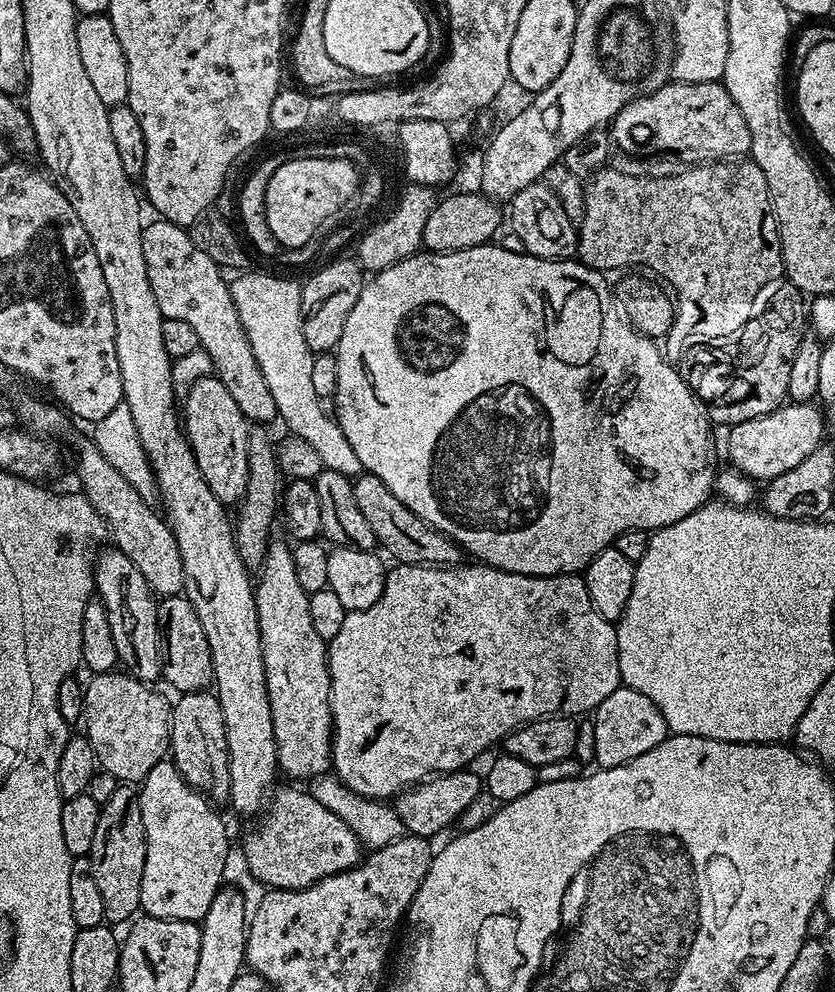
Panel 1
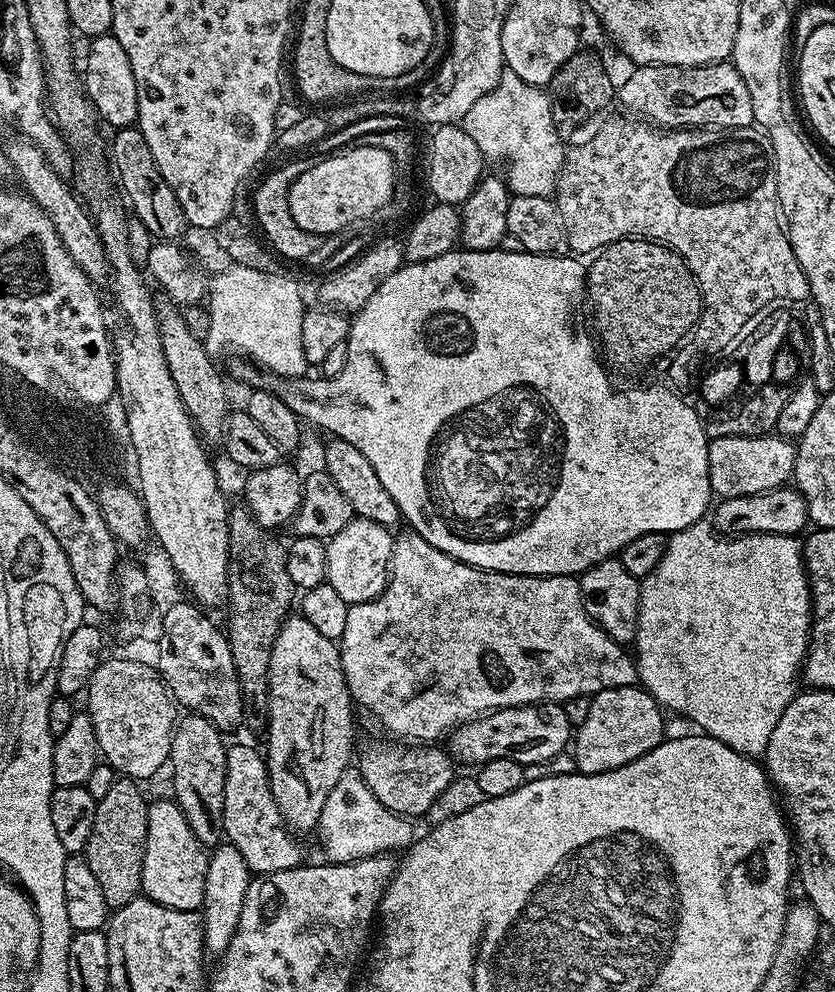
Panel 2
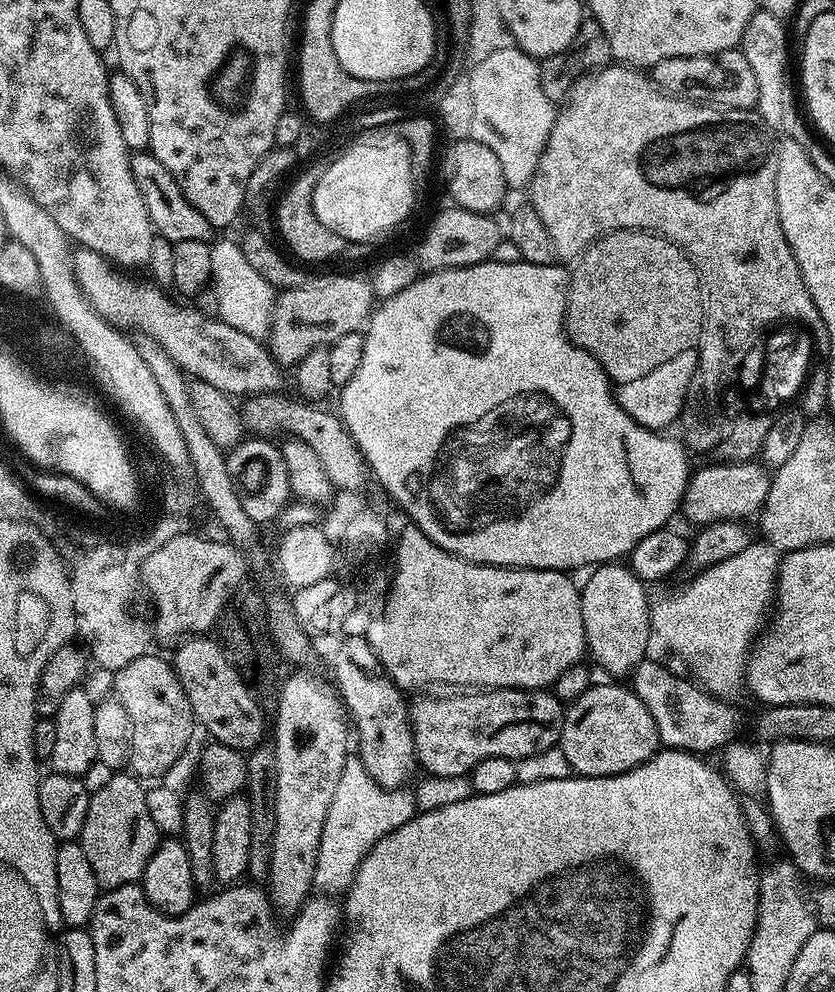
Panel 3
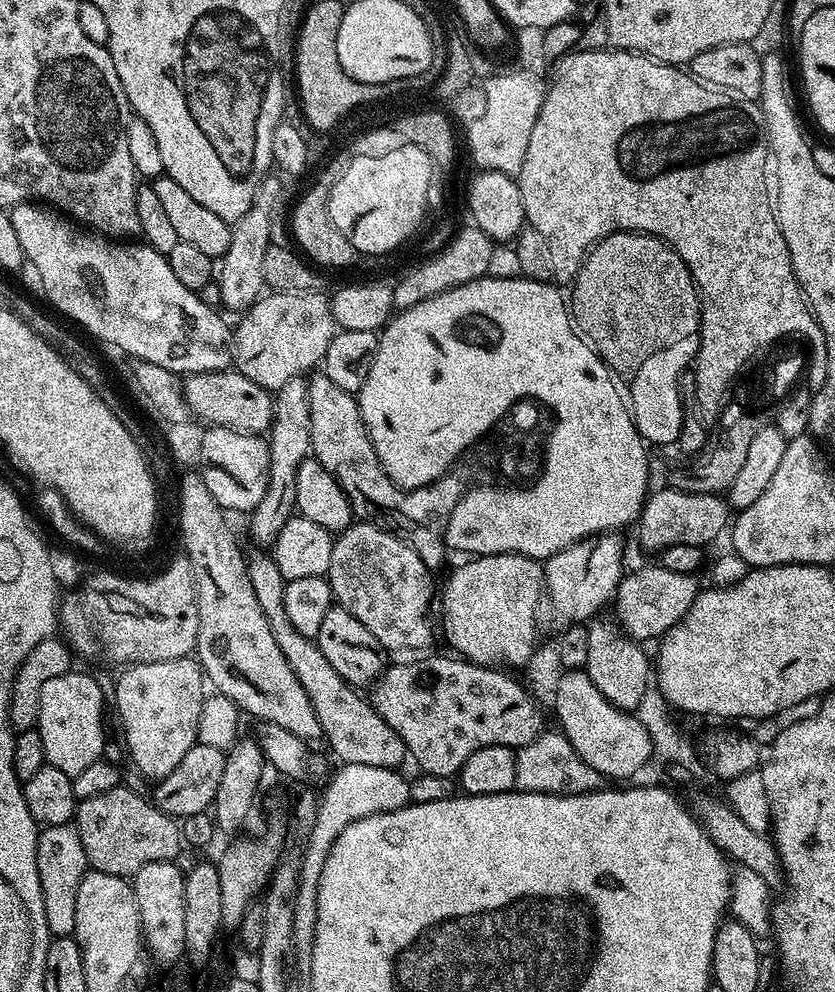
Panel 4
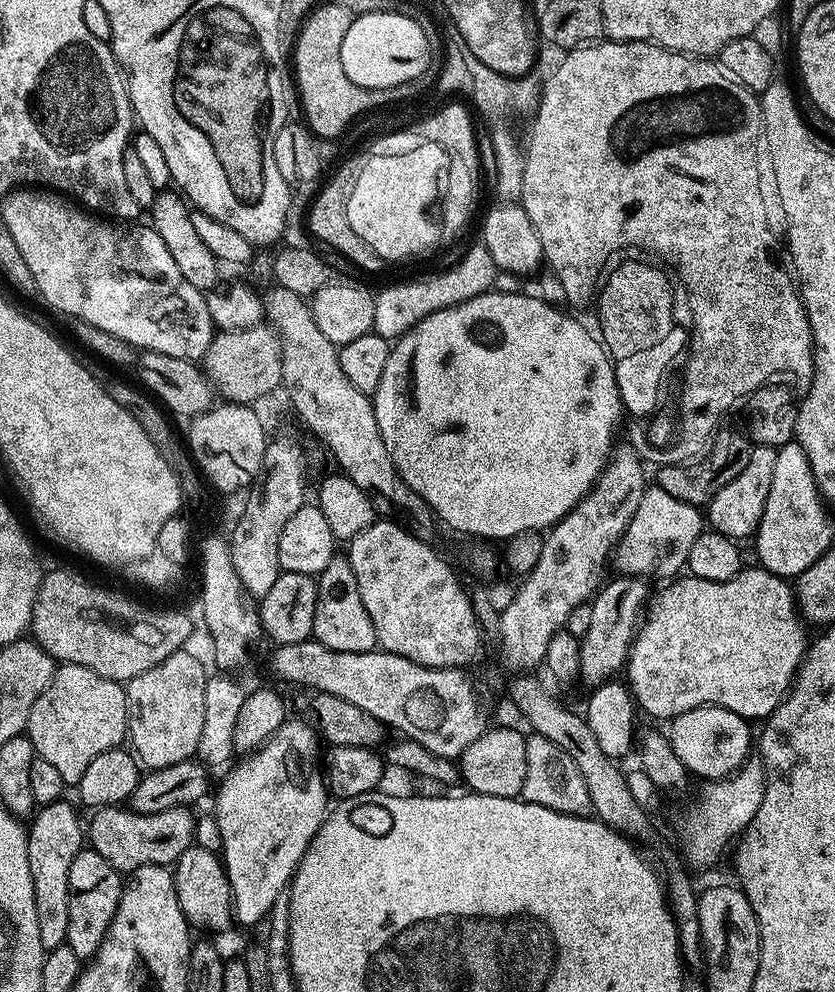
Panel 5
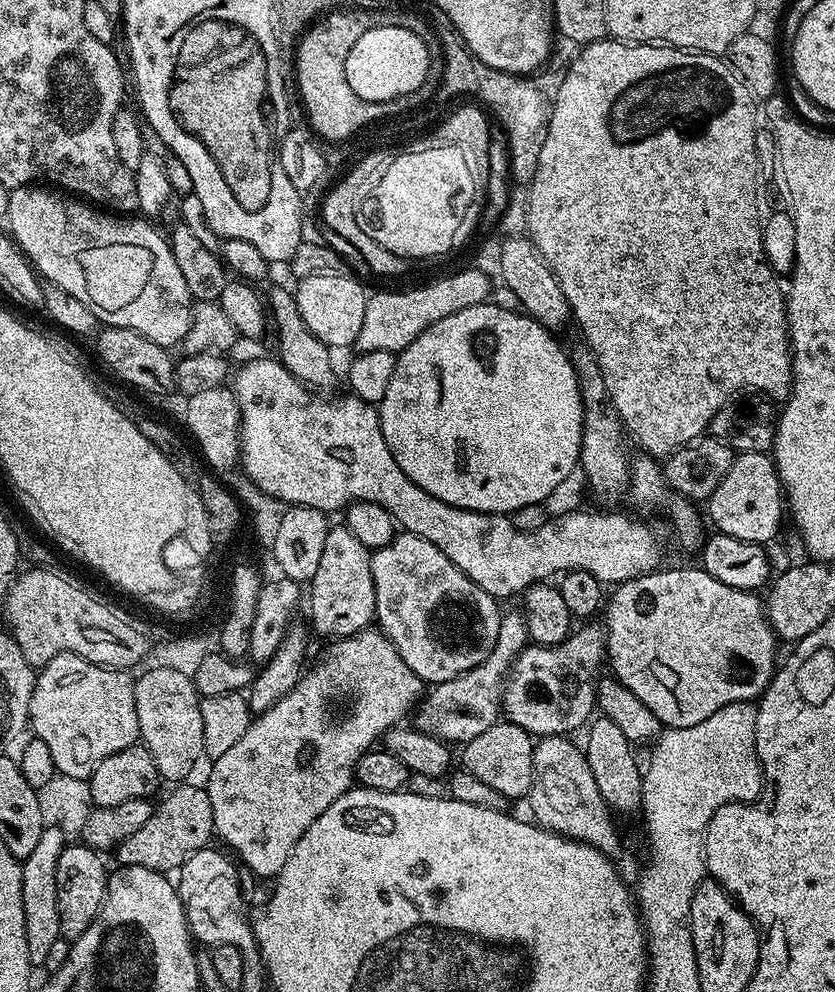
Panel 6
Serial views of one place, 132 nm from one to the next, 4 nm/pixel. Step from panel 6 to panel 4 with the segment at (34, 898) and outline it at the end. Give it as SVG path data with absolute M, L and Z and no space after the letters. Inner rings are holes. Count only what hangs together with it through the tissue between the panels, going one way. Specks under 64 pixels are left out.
M75 823L62 826L41 827L38 838L38 878L42 878L42 902L46 906L46 926L53 937L72 936L78 882L89 871L82 838L78 838Z

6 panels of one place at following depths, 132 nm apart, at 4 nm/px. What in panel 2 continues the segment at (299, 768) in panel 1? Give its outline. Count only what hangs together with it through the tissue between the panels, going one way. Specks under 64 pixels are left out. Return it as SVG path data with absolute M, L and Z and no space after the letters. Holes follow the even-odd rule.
M299 614L289 615L287 620L278 630L277 636L274 638L273 649L270 650L269 664L269 694L266 716L268 716L268 752L266 748L266 763L268 765L268 777L270 778L270 786L274 798L278 802L278 810L284 815L284 822L288 825L293 833L308 832L317 827L322 818L322 806L326 806L326 798L330 798L330 790L334 790L334 786L338 786L338 778L342 778L342 774L349 771L351 762L354 760L354 752L352 756L352 708L354 709L354 701L348 692L348 683L344 677L344 667L340 661L340 649L337 641L326 638L326 634L318 634L318 630L311 622L306 622L306 618Z

